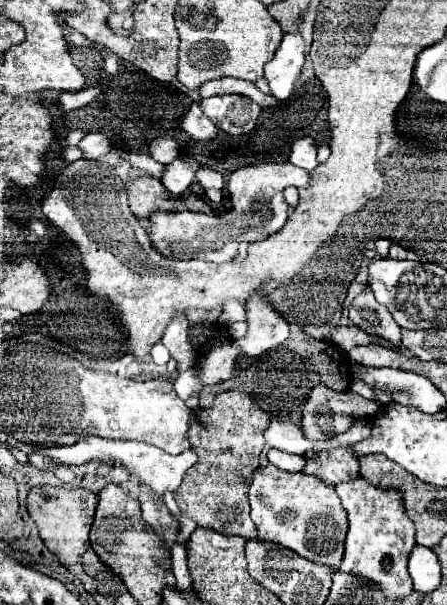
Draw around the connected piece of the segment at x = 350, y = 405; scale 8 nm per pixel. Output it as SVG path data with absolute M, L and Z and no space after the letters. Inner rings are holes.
M318 383L310 391L310 397L306 399L306 405L302 409L302 429L304 429L304 435L308 439L314 439L314 441L330 439L330 437L334 437L334 435L344 433L346 429L350 429L352 427L350 421L352 421L354 415L358 419L366 419L366 417L370 417L370 413L376 413L376 409L378 409L378 403L374 403L370 399L364 399L358 393L354 393L354 391L336 393L336 391L328 389L326 385Z

